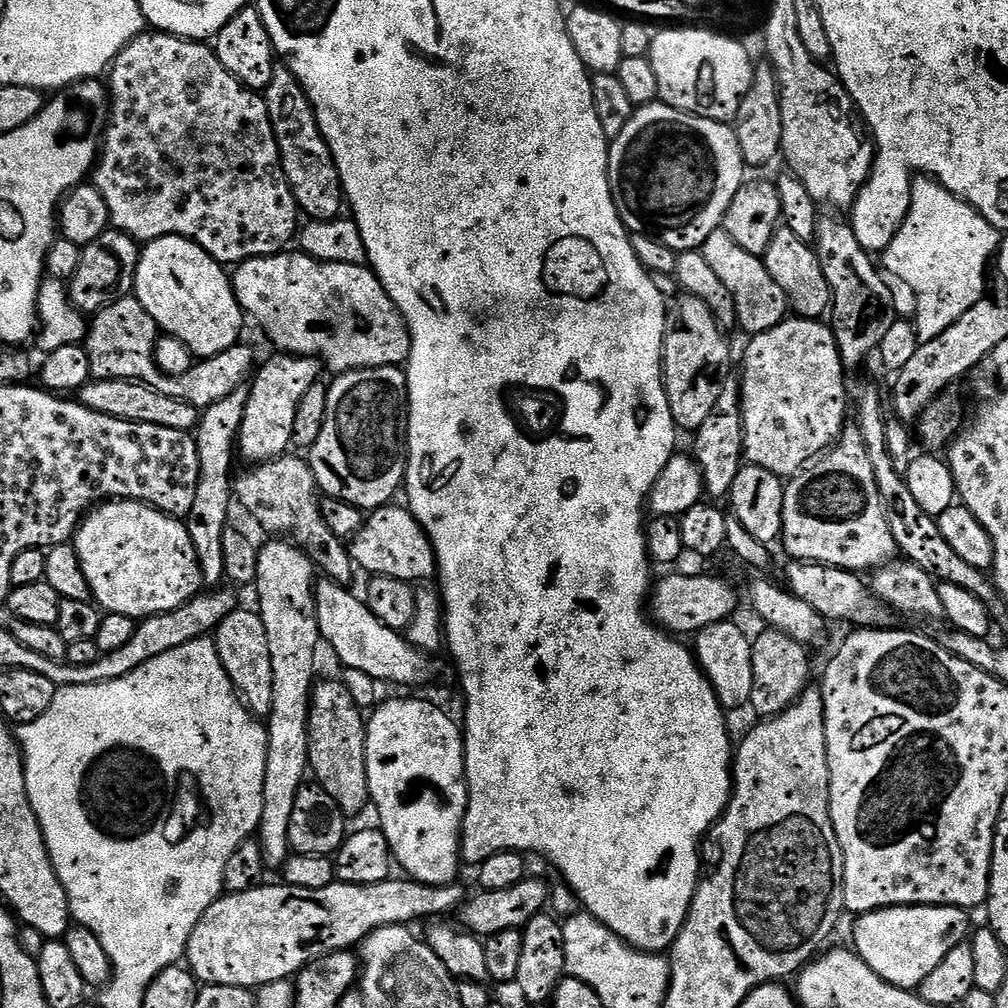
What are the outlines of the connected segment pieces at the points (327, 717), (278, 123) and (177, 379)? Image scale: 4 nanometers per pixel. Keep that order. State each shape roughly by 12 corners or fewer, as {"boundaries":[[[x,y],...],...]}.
{"boundaries":[[[343,679],[308,708],[308,767],[345,817],[369,807],[365,713]],[[278,66],[262,95],[282,170],[308,220],[346,208],[306,90]],[[135,295],[95,313],[93,381],[139,380],[203,410],[253,375],[235,344],[181,376],[156,365],[156,323]]]}

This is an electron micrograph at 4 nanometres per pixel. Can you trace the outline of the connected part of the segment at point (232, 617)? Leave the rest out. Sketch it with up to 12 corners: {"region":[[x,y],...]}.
{"region":[[237,607],[214,643],[253,716],[274,702],[270,641],[259,611]]}

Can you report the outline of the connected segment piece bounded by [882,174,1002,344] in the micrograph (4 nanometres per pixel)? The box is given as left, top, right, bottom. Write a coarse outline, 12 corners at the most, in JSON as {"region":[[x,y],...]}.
{"region":[[923,174],[882,267],[922,344],[986,291],[1002,239]]}

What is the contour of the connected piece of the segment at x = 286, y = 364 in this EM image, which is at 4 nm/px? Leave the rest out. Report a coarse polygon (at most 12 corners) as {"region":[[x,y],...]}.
{"region":[[276,354],[250,384],[238,452],[289,451],[298,402],[317,383],[310,356]]}

